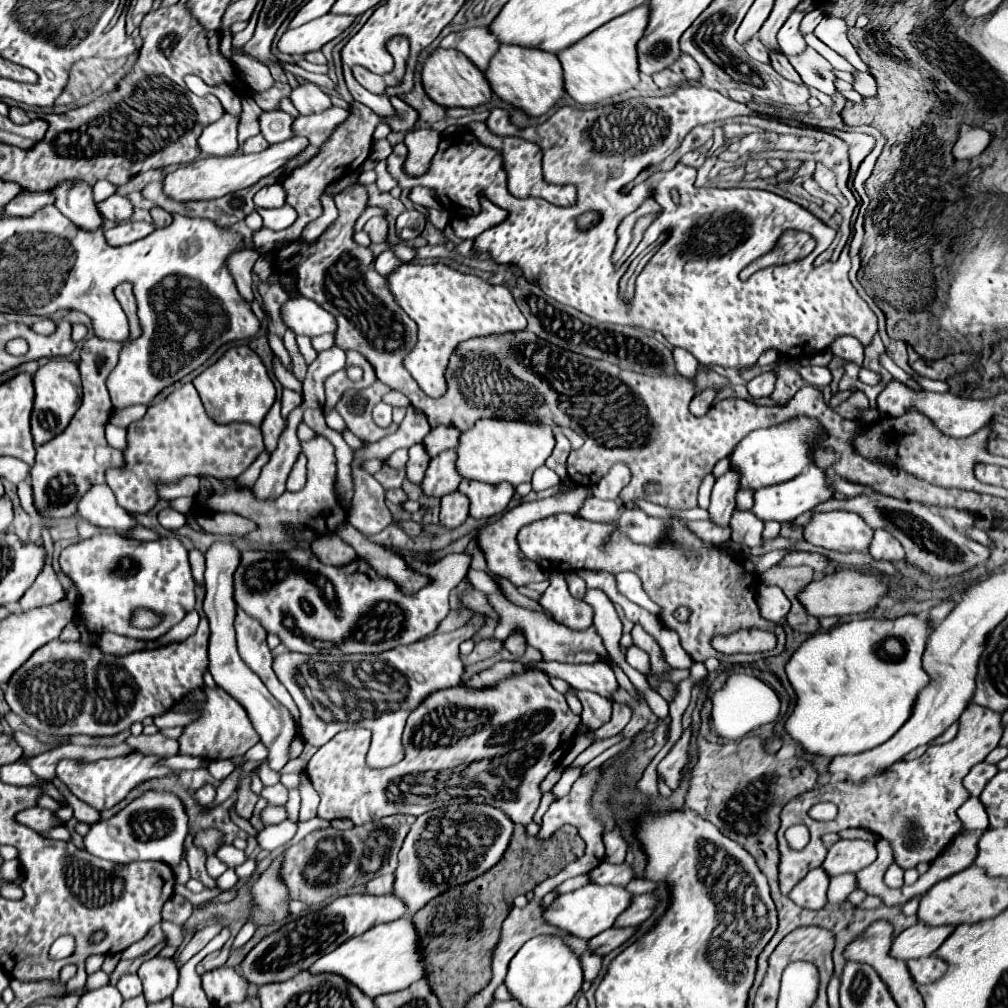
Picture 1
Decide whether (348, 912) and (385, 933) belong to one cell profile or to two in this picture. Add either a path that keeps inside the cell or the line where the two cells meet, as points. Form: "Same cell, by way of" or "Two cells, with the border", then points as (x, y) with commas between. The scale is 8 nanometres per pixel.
Two cells, with the border (309, 971), (311, 966), (321, 956), (330, 954), (347, 940), (360, 936), (371, 928), (379, 926), (379, 924), (394, 922), (403, 917)

